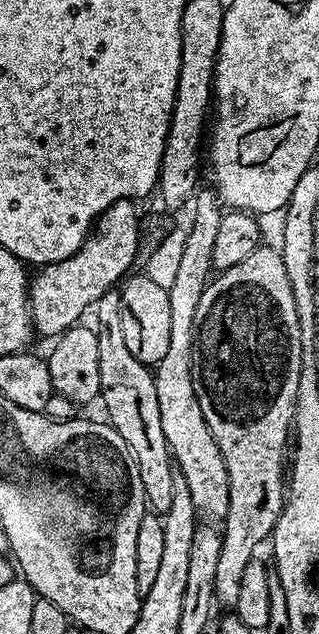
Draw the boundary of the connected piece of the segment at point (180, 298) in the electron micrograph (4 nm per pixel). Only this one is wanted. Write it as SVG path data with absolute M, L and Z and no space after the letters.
M211 188L197 189L194 195L196 207L192 210L192 227L186 230L186 248L182 251L174 284L168 289L170 300L170 344L166 356L154 367L158 412L162 412L162 432L166 432L166 444L172 454L175 469L186 476L194 508L201 519L212 524L223 523L228 507L228 473L222 460L222 452L202 416L198 396L192 379L192 333L194 312L198 312L198 300L208 287L213 273L212 256L214 240L218 236L218 224L222 217L222 203Z

